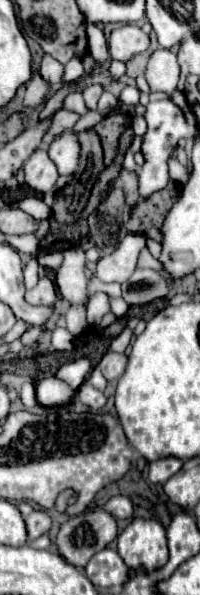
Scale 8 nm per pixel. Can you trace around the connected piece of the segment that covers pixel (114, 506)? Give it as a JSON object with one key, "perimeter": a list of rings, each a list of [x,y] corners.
{"perimeter":[[[112,496],[104,504],[104,510],[116,518],[132,518],[132,514],[134,514],[134,506],[132,506],[130,498],[126,498],[126,496]]]}

